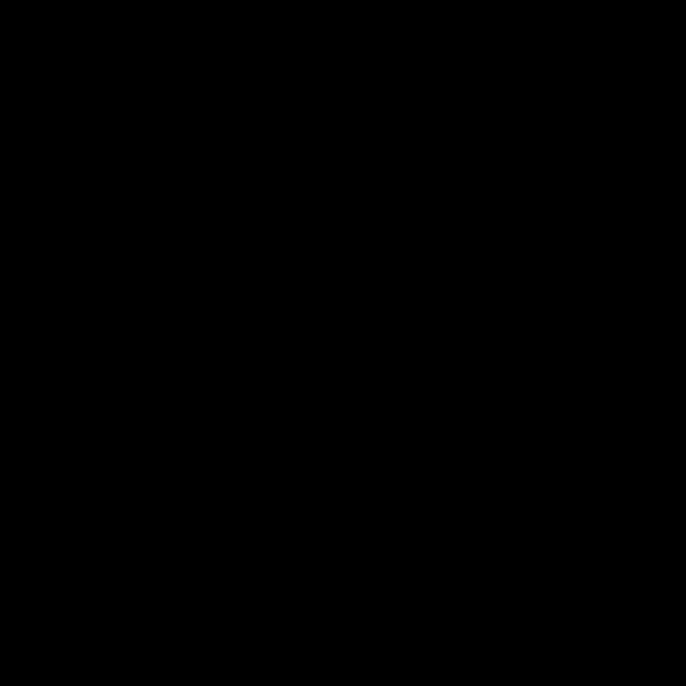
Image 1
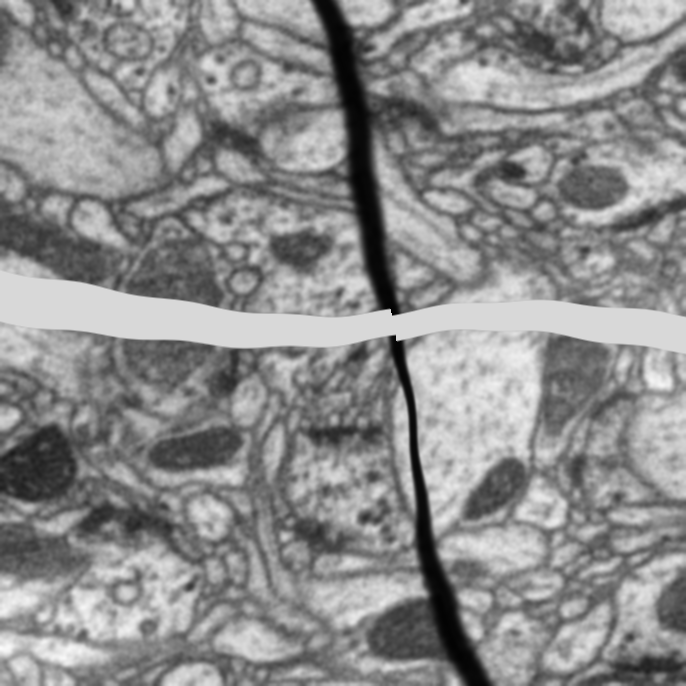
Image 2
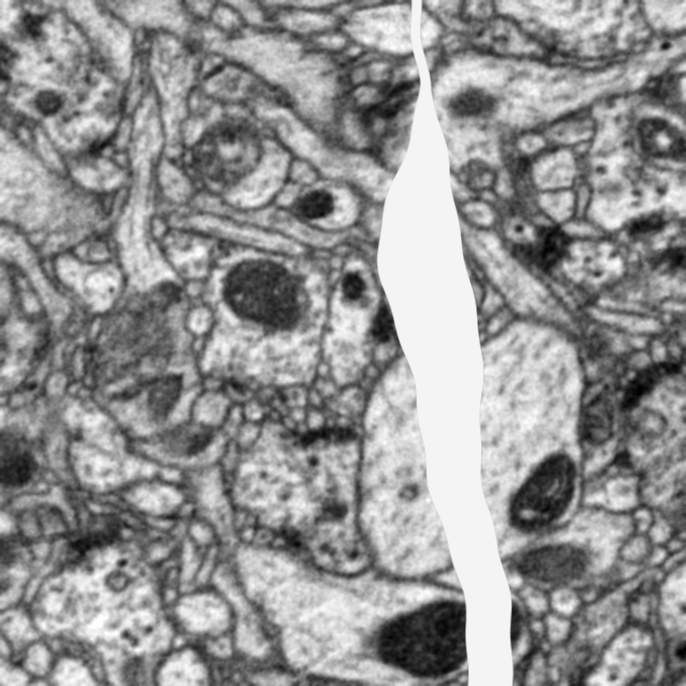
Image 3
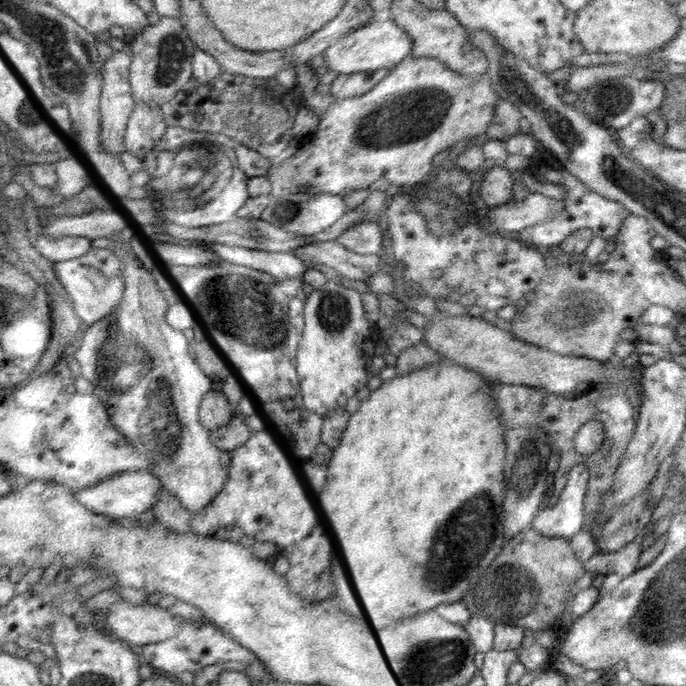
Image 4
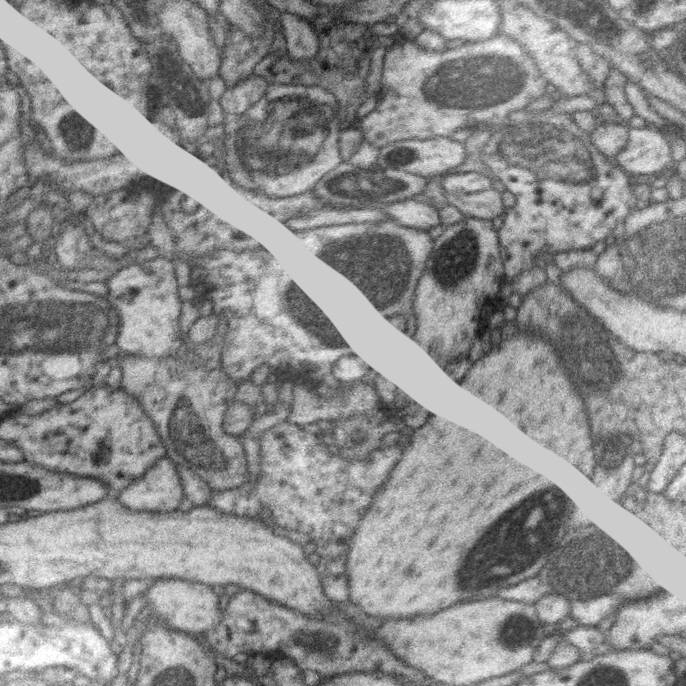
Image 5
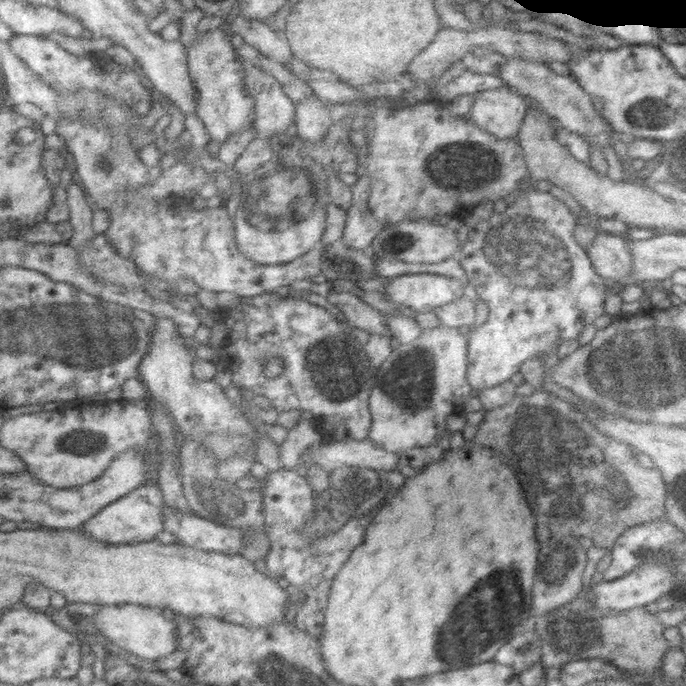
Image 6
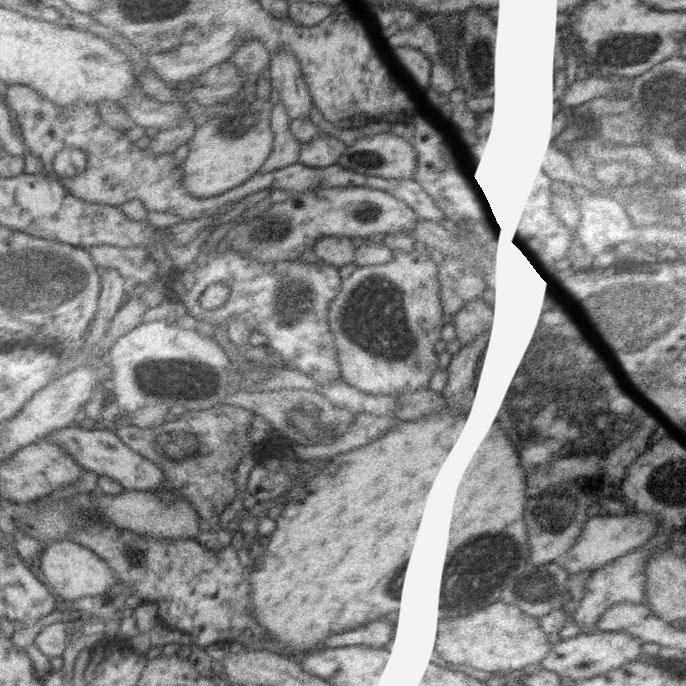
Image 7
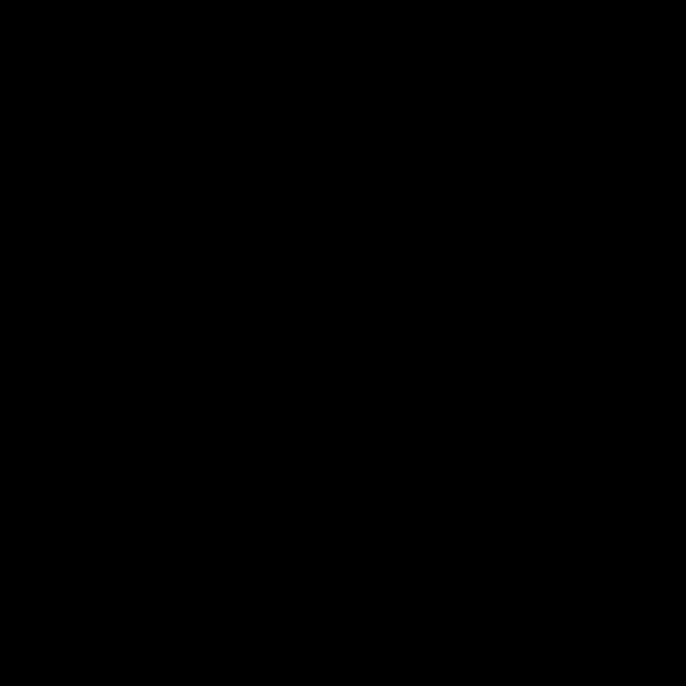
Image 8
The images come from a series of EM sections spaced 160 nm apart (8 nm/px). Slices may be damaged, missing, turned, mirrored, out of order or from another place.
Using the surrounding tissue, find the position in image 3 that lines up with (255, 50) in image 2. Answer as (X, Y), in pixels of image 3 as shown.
(207, 85)

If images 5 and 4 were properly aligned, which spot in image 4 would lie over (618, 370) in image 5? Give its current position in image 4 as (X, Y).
(523, 411)

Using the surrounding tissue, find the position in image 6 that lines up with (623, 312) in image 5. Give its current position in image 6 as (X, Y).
(596, 415)

